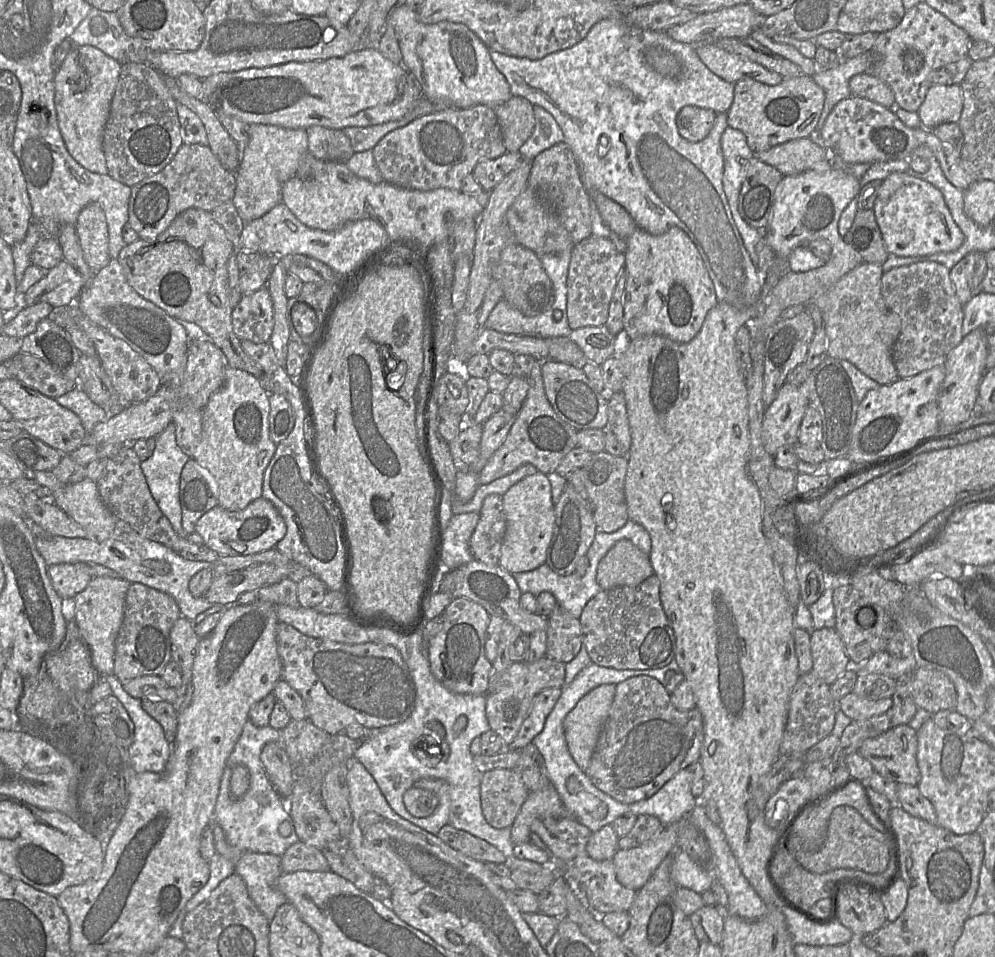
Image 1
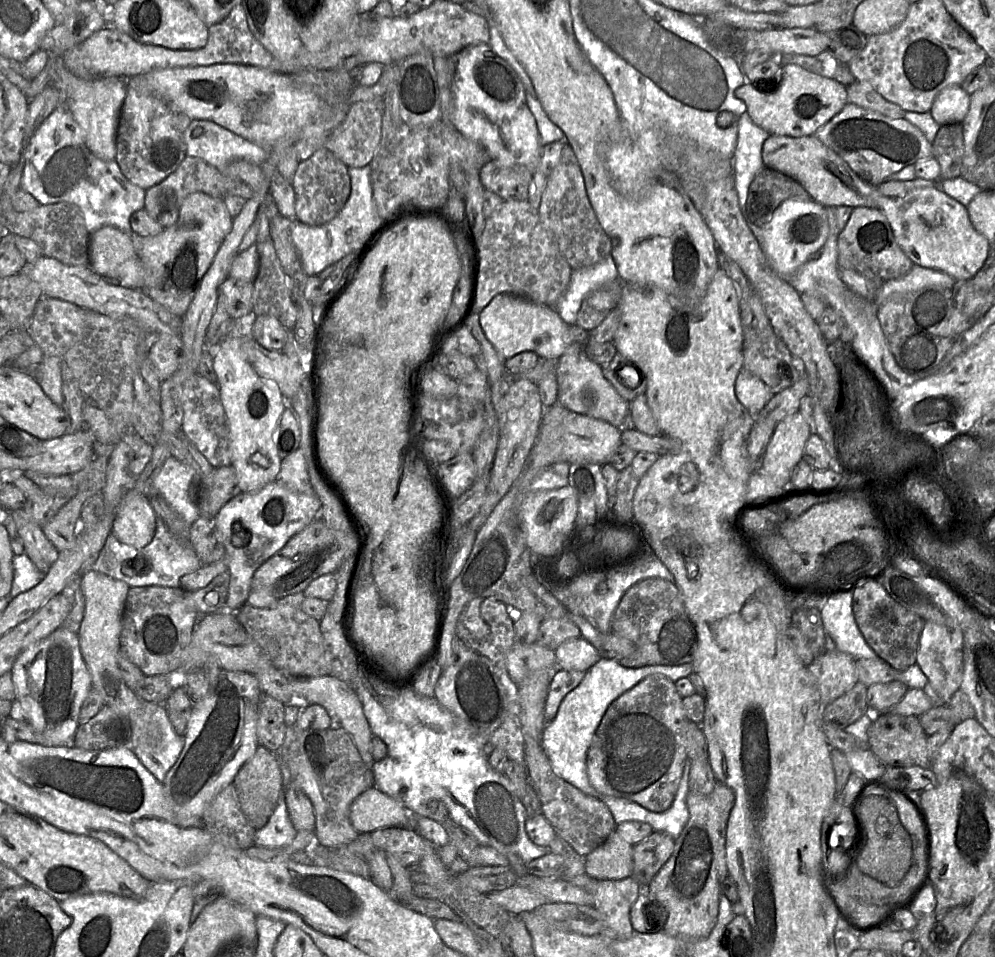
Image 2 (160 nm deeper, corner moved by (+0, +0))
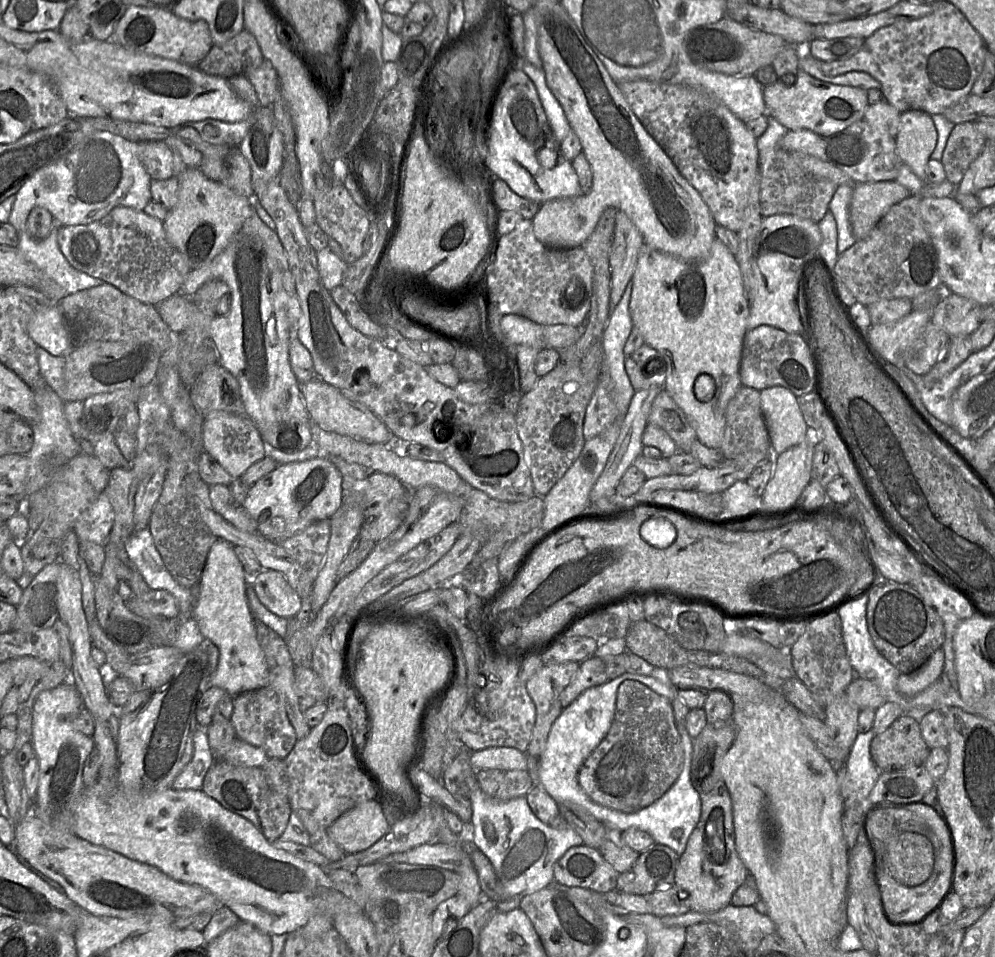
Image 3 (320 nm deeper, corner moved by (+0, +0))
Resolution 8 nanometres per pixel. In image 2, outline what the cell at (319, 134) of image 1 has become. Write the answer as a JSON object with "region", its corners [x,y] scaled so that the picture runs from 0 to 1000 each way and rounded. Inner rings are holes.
{"region":[[[382,103],[352,110],[346,126],[330,142],[326,155],[334,159],[350,175],[364,176],[371,172],[382,150],[385,111]]]}

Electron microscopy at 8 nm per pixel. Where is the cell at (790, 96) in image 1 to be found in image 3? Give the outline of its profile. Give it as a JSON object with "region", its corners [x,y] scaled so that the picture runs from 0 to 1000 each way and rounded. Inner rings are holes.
{"region":[[[804,72],[767,90],[766,99],[772,121],[779,123],[792,136],[811,135],[824,141],[844,138],[867,124],[873,110],[871,94],[827,86]]]}

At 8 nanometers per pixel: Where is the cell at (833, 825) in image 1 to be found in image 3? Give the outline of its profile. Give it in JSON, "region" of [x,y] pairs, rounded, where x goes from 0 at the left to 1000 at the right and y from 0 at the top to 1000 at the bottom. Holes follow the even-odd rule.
{"region":[[[927,838],[890,841],[874,852],[871,866],[877,877],[879,916],[892,960],[919,962],[957,932],[957,875],[948,853],[936,842]]]}

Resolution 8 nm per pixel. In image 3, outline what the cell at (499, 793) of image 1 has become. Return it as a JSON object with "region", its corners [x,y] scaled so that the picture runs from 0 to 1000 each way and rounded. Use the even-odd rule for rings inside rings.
{"region":[[[582,693],[546,695],[528,715],[539,740],[538,757],[530,782],[531,791],[542,793],[558,752],[566,743],[563,726],[576,710]]]}

